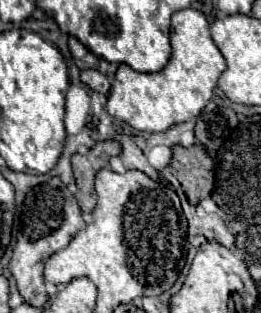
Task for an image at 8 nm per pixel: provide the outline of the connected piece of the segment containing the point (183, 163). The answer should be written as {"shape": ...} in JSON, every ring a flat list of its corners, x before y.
{"shape":[[200,144,176,152,176,158,170,166,190,204,198,204,202,198,210,196,214,188,214,162,206,156]]}

